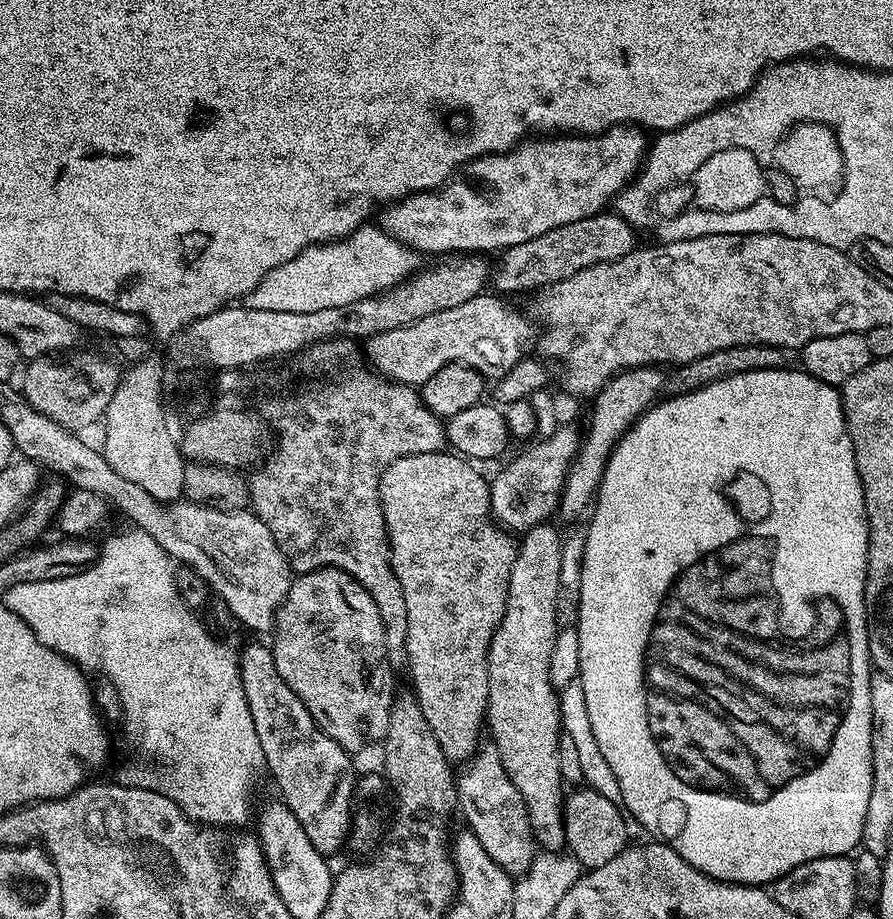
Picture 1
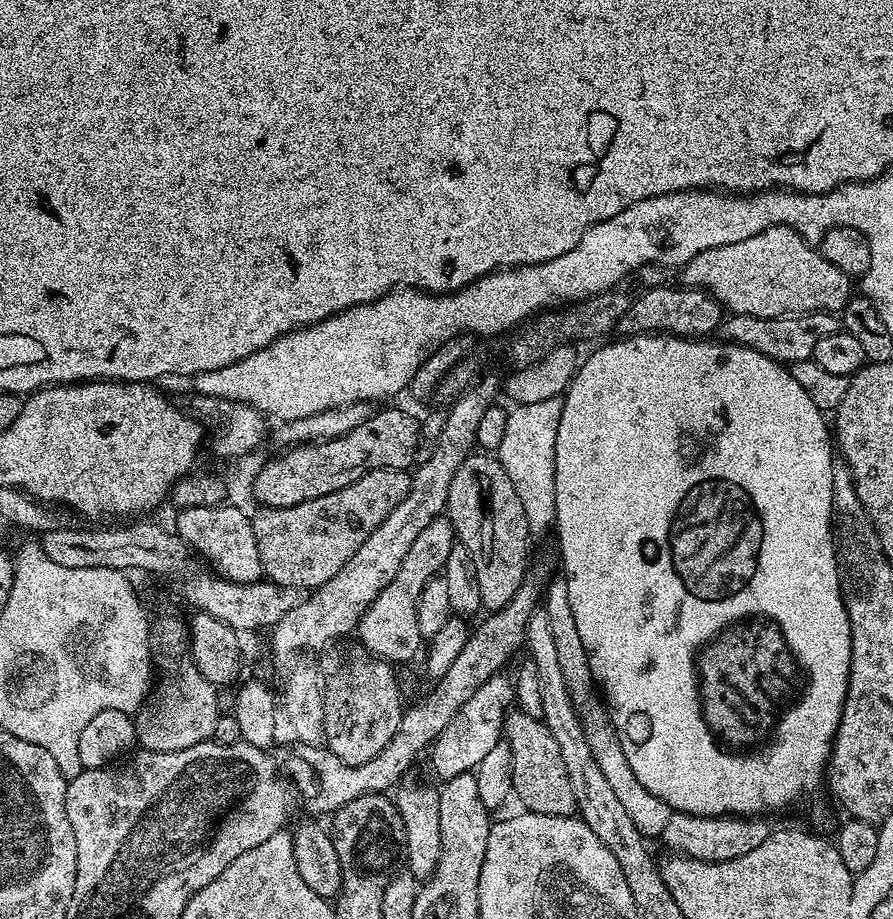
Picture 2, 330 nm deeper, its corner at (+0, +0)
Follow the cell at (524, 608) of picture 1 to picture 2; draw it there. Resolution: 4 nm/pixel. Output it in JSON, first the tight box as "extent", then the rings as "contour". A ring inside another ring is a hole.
{"extent":[446,454,530,608],"contour":[[[473,454],[458,466],[458,474],[454,474],[454,482],[450,482],[446,518],[454,526],[457,541],[473,556],[483,607],[505,608],[510,598],[518,594],[529,570],[530,533],[514,482],[506,478],[506,470],[502,470],[495,455]]]}

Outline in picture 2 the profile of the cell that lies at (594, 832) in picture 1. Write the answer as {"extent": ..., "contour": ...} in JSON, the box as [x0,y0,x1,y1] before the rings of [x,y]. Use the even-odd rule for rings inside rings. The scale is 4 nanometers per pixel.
{"extent":[503,710,576,816],"contour":[[[519,710],[513,711],[504,722],[503,739],[508,742],[513,756],[512,790],[515,799],[520,799],[523,807],[530,812],[551,816],[573,815],[576,803],[570,777],[566,775],[566,762],[562,762],[558,742],[554,742],[554,734],[550,734],[543,719],[528,716]]]}

